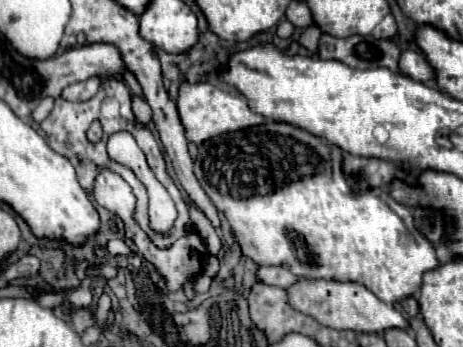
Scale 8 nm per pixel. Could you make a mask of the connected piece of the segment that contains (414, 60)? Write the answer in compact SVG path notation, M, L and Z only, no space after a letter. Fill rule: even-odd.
M412 50L402 52L400 56L400 72L420 80L420 82L432 82L434 80L434 68L428 64L424 54L416 54Z

